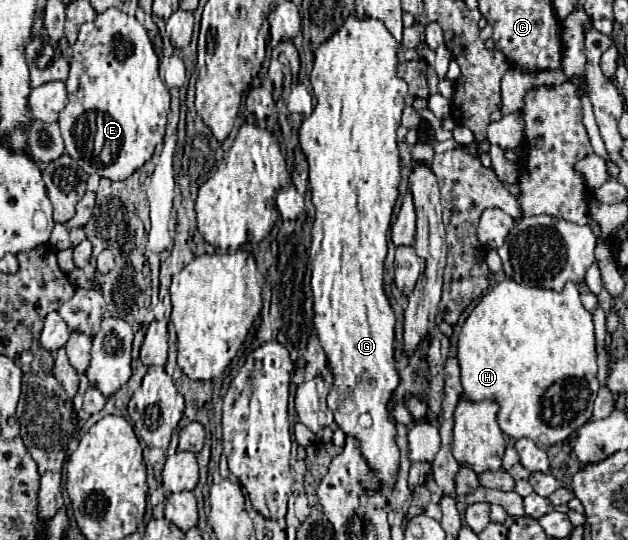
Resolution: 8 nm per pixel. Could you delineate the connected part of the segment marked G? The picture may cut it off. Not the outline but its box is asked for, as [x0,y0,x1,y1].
[299,16,407,494]

